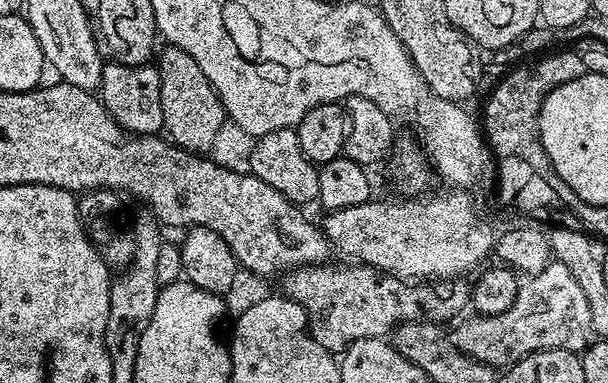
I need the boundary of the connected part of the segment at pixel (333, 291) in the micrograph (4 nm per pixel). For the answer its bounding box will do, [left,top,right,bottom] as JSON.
[283,262,473,354]

